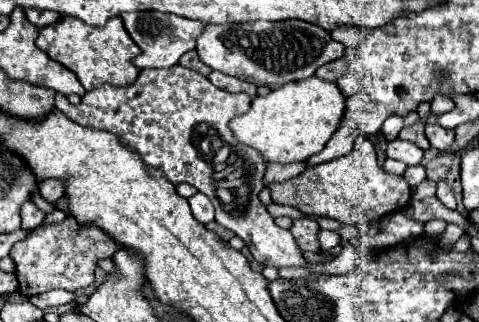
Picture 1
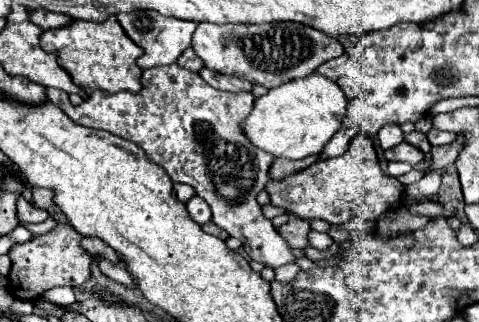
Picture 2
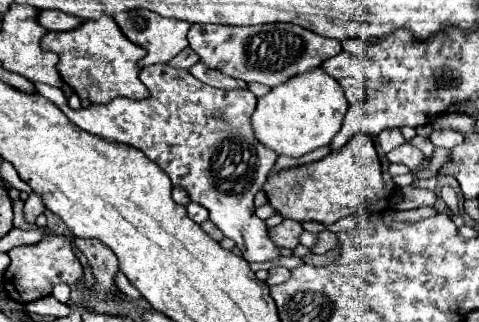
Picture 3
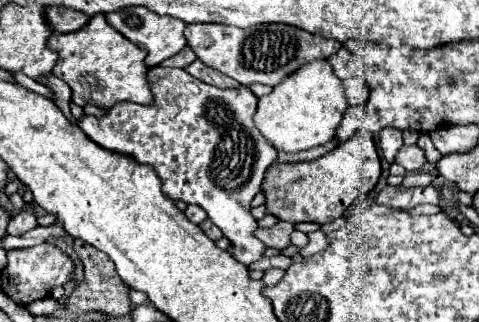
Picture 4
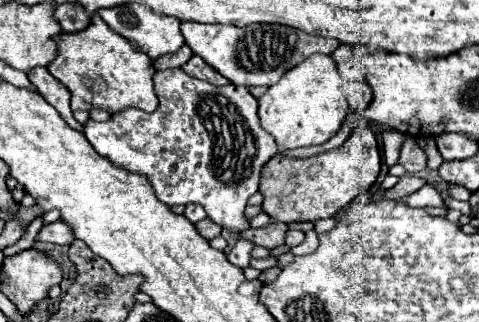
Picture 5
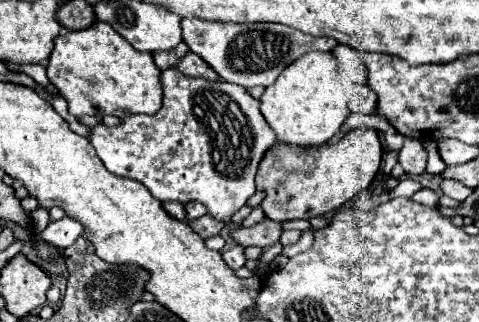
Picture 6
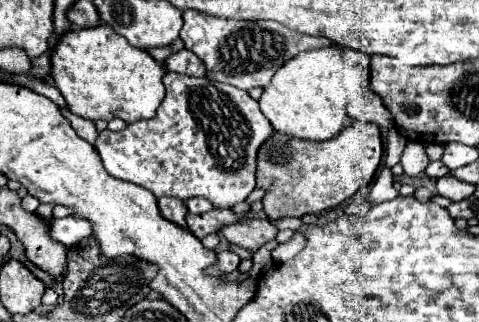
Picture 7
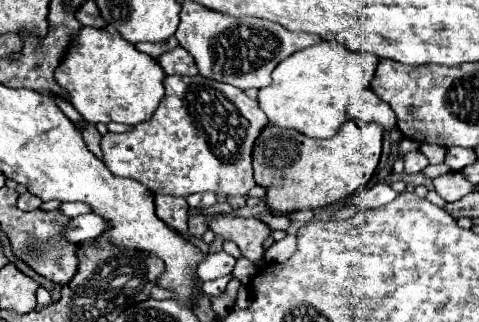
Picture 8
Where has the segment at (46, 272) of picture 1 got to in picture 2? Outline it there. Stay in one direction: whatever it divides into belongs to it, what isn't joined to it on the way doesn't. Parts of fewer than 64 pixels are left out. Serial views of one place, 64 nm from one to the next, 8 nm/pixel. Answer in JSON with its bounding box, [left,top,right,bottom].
[6,224,94,302]

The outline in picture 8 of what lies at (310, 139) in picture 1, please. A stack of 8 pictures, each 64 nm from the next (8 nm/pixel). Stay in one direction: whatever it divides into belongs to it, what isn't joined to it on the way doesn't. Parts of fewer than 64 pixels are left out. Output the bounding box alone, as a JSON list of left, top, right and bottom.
[258,40,379,138]

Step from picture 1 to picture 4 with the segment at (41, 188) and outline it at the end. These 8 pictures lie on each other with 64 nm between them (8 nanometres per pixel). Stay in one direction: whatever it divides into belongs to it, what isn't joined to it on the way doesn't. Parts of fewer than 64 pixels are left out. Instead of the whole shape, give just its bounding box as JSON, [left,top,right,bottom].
[6,208,36,236]

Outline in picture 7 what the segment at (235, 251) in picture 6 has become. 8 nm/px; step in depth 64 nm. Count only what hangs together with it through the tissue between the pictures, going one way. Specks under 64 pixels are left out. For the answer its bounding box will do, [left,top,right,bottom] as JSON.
[206,250,240,276]

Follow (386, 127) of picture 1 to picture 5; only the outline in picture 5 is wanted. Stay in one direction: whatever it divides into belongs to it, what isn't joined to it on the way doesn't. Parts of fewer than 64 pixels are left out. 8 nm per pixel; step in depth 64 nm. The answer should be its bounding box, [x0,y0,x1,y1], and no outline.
[382,130,404,166]

